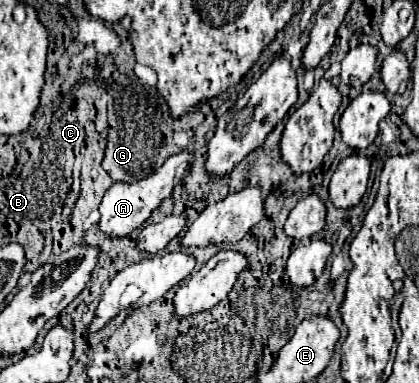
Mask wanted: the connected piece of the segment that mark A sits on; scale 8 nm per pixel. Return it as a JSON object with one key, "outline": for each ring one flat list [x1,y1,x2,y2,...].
{"outline":[[183,151,183,153,177,153,177,155,171,155,161,169,157,169,151,177,143,179,143,181,137,181,133,185,125,185,125,183,115,183,113,187,107,189,107,193,103,195,101,203,99,203,99,213,101,213,101,219,99,219,99,231,105,233,107,237,113,237,113,239,119,239,119,237,125,237,129,233,133,233,137,227,141,227,153,213,153,209,159,207,159,203,163,199,167,199,173,191,175,185,181,183,181,179,187,175,189,171,189,163,191,163,193,155]]}

